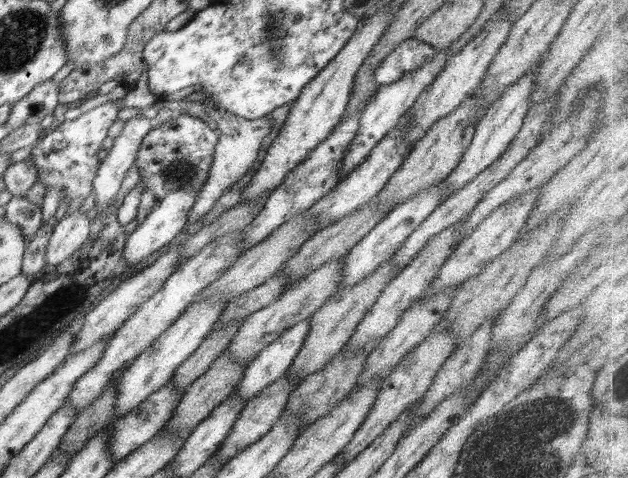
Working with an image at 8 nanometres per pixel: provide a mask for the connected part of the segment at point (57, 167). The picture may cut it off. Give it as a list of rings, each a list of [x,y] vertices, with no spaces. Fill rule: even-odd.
[[[119,100],[108,101],[76,120],[65,120],[57,129],[51,130],[31,150],[31,162],[36,167],[37,182],[41,182],[45,189],[48,186],[60,188],[64,196],[62,204],[70,204],[74,198],[84,198],[86,203],[92,197],[93,178],[98,172],[101,160],[97,155],[103,148],[102,142],[108,134],[108,129],[118,120],[118,113],[122,110]]]

